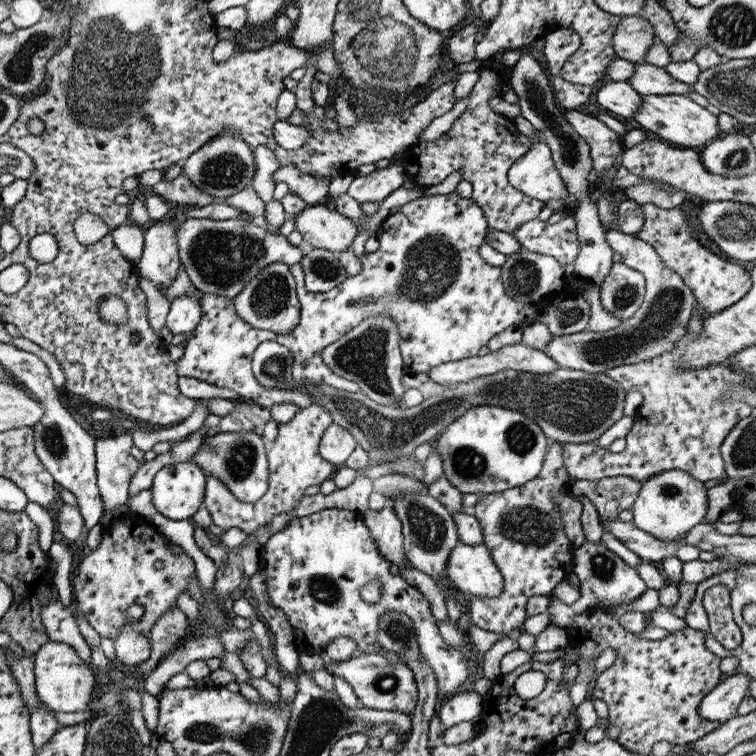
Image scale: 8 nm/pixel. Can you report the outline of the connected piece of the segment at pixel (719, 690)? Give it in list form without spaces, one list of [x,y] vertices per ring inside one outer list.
[[[733,672],[724,676],[705,696],[699,701],[697,714],[711,722],[723,722],[728,717],[733,717],[740,700],[748,692],[750,680],[746,674]]]

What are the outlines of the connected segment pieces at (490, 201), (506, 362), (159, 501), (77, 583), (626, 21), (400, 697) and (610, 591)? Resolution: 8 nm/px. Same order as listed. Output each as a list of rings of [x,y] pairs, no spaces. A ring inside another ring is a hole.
[[[502,52],[493,55],[479,68],[479,79],[467,97],[467,108],[449,130],[437,139],[417,142],[406,153],[404,164],[412,182],[421,187],[437,185],[452,172],[458,171],[459,180],[471,184],[470,199],[482,210],[488,228],[513,234],[520,224],[537,217],[543,203],[517,192],[506,180],[508,168],[530,149],[532,140],[517,130],[513,119],[491,112],[488,106],[491,97],[499,96],[497,86],[509,84],[513,70],[501,64],[502,56]]]
[[[513,343],[503,345],[499,350],[494,350],[483,356],[472,356],[471,358],[459,359],[456,361],[442,362],[426,372],[426,375],[433,382],[444,386],[453,386],[456,383],[464,383],[468,380],[498,373],[500,370],[516,370],[523,374],[534,374],[544,376],[551,371],[557,370],[558,366],[552,358],[549,358],[543,351],[532,349],[524,344]]]
[[[187,460],[161,467],[152,476],[152,483],[148,490],[150,490],[155,510],[158,510],[163,517],[169,520],[180,522],[190,519],[195,514],[195,511],[202,507],[205,483],[206,476],[204,472],[195,463]]]
[[[126,513],[119,520],[109,522],[101,530],[101,542],[95,550],[79,562],[77,577],[73,578],[71,593],[76,610],[84,614],[89,626],[101,637],[114,640],[118,630],[126,622],[126,610],[132,604],[144,607],[144,614],[132,626],[150,640],[150,630],[162,614],[176,606],[181,592],[187,592],[187,581],[196,574],[191,558],[184,553],[173,554],[167,537],[161,536],[137,514]],[[155,562],[163,562],[161,569],[155,569]]]
[[[637,15],[619,17],[611,37],[611,48],[619,59],[641,63],[655,39],[651,23]]]
[[[354,653],[349,660],[329,663],[324,669],[345,680],[361,706],[381,711],[395,711],[409,715],[416,705],[417,691],[414,674],[403,663],[385,660],[380,654]]]
[[[600,541],[591,544],[584,542],[572,552],[571,572],[573,572],[579,580],[579,597],[571,605],[563,604],[561,600],[551,595],[547,596],[548,603],[546,612],[549,616],[551,625],[567,628],[569,623],[575,619],[573,614],[579,614],[588,607],[595,604],[603,604],[603,606],[619,606],[623,603],[631,602],[637,599],[645,590],[647,590],[643,580],[637,575],[637,571],[627,566],[617,554],[613,554],[611,550],[607,550]]]

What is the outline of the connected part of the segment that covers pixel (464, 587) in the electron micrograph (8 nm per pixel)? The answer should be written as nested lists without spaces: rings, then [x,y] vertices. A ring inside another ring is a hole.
[[[459,541],[449,552],[444,574],[448,584],[465,595],[493,598],[503,594],[501,573],[483,544],[467,546]]]

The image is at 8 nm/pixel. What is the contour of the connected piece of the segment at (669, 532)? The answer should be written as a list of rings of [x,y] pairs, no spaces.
[[[677,469],[664,470],[640,483],[640,491],[630,507],[633,516],[631,524],[637,530],[651,534],[651,538],[657,538],[659,542],[667,544],[677,542],[677,539],[685,536],[685,532],[689,532],[704,520],[708,488],[686,472]]]

